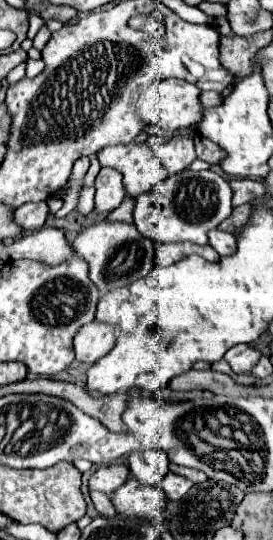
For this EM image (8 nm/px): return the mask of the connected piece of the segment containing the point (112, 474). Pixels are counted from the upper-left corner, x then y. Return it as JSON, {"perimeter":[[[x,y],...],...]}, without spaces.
{"perimeter":[[[109,464],[109,466],[99,466],[93,474],[91,474],[91,478],[89,478],[89,490],[91,492],[105,492],[105,494],[109,494],[109,492],[113,492],[113,490],[117,490],[125,480],[129,478],[129,470],[127,470],[127,466],[123,466],[123,464]]]}

